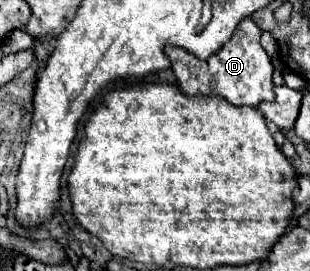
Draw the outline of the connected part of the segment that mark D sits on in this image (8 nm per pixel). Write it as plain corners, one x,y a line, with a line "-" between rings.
243,18
231,36
231,40
217,50
217,54
207,60
195,58
191,52
167,46
165,54
171,60
171,68
177,76
177,84
185,94
205,94
205,96
223,96
233,106
259,106
265,100
274,100
274,84
272,82
273,65
267,52
259,44
261,30
253,24
251,18

